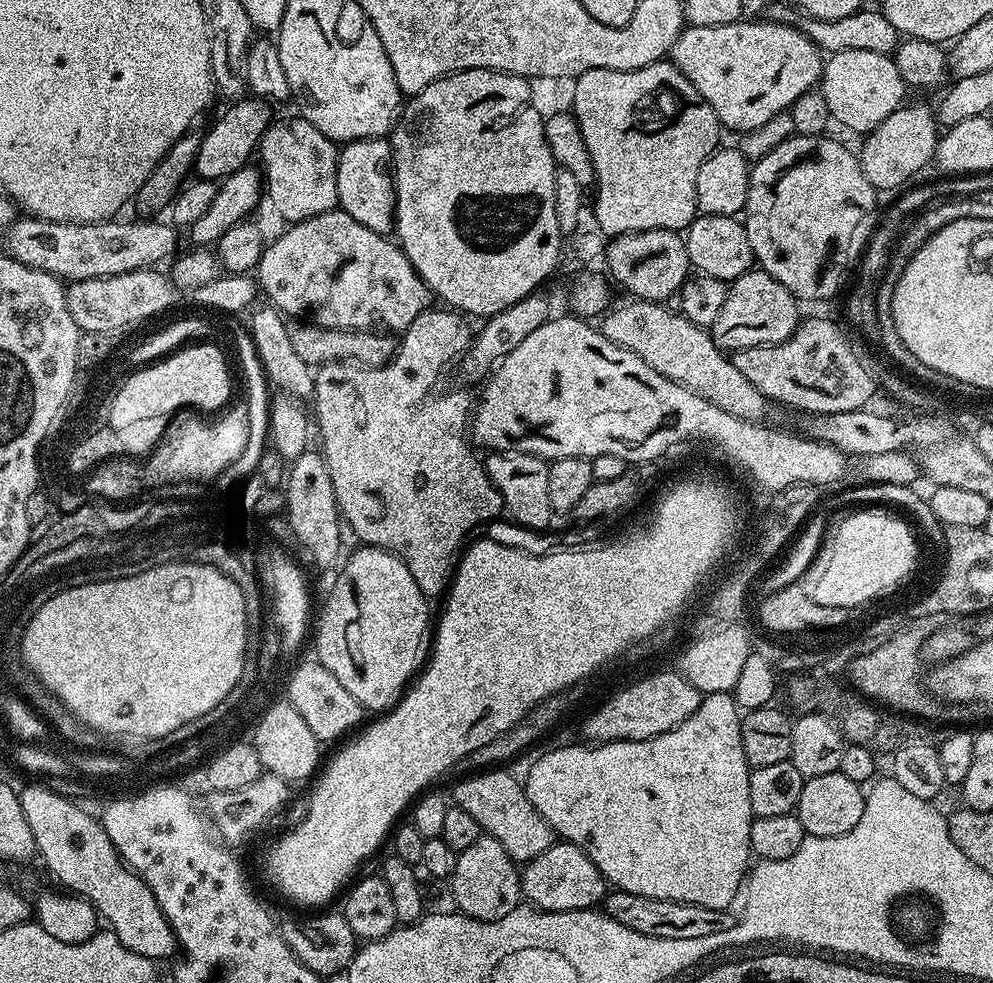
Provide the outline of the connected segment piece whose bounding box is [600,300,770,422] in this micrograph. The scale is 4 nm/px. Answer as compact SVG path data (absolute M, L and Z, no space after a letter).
M651 300L630 302L616 310L611 309L601 319L600 329L608 340L638 354L646 366L686 386L686 390L706 398L706 402L714 402L714 406L726 410L726 414L757 422L765 419L764 411L770 408L770 402L712 341L711 331L696 328L675 307Z

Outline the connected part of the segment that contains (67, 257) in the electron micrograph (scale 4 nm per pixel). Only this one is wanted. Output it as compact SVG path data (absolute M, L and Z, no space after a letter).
M25 216L25 220L13 220L8 231L3 233L3 251L18 262L65 282L152 268L160 266L163 260L171 261L177 255L176 243L180 236L176 232L179 231L171 223L159 224L156 218L105 218L101 224L67 224L54 218Z

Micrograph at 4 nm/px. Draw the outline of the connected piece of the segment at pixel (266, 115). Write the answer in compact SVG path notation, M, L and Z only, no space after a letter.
M240 98L232 104L216 120L212 129L207 129L202 138L202 146L196 155L195 175L201 180L221 181L245 167L248 160L260 147L262 134L274 119L273 105L259 98Z

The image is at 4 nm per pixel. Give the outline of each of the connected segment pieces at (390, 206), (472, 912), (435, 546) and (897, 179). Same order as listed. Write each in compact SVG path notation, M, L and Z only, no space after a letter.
M387 139L352 140L338 152L339 211L350 214L354 222L362 222L366 230L381 234L393 231L396 218L396 185L392 170L392 145Z
M481 834L478 842L466 846L466 850L458 853L452 866L450 885L452 896L456 899L455 907L464 915L479 920L497 920L510 914L510 910L522 904L520 874L517 861L512 860L506 850L502 850L502 844L492 836Z
M433 306L428 311L418 314L418 318L414 318L414 322L410 322L410 326L403 329L401 336L404 337L399 337L392 359L388 360L384 365L379 365L377 368L368 368L366 365L347 360L321 364L315 369L316 385L310 397L311 403L316 403L314 424L315 427L316 424L320 427L321 445L319 444L319 447L324 453L324 461L330 470L330 482L334 486L334 498L336 499L336 505L340 508L340 514L347 531L349 528L360 539L359 543L361 545L385 548L386 551L393 552L408 567L410 574L414 574L414 582L418 582L418 586L422 589L425 596L429 598L435 598L440 591L441 595L449 587L454 575L454 557L461 551L462 545L465 543L464 535L471 528L478 527L479 524L480 528L487 525L489 521L497 519L504 508L504 499L500 497L498 490L492 485L492 480L488 476L488 471L484 468L481 457L478 458L472 453L473 445L466 435L470 428L470 413L474 408L473 393L471 396L464 388L452 388L449 392L439 392L440 379L443 378L444 371L448 368L448 363L452 359L453 363L457 357L463 354L473 339L473 329L468 329L467 323L469 324L469 321L461 313L449 310L444 306Z
M905 103L894 110L886 122L863 137L864 145L858 148L862 174L866 174L868 181L881 193L888 192L891 188L903 189L911 176L918 175L927 164L933 163L938 139L936 128L938 129L938 121L931 107Z

